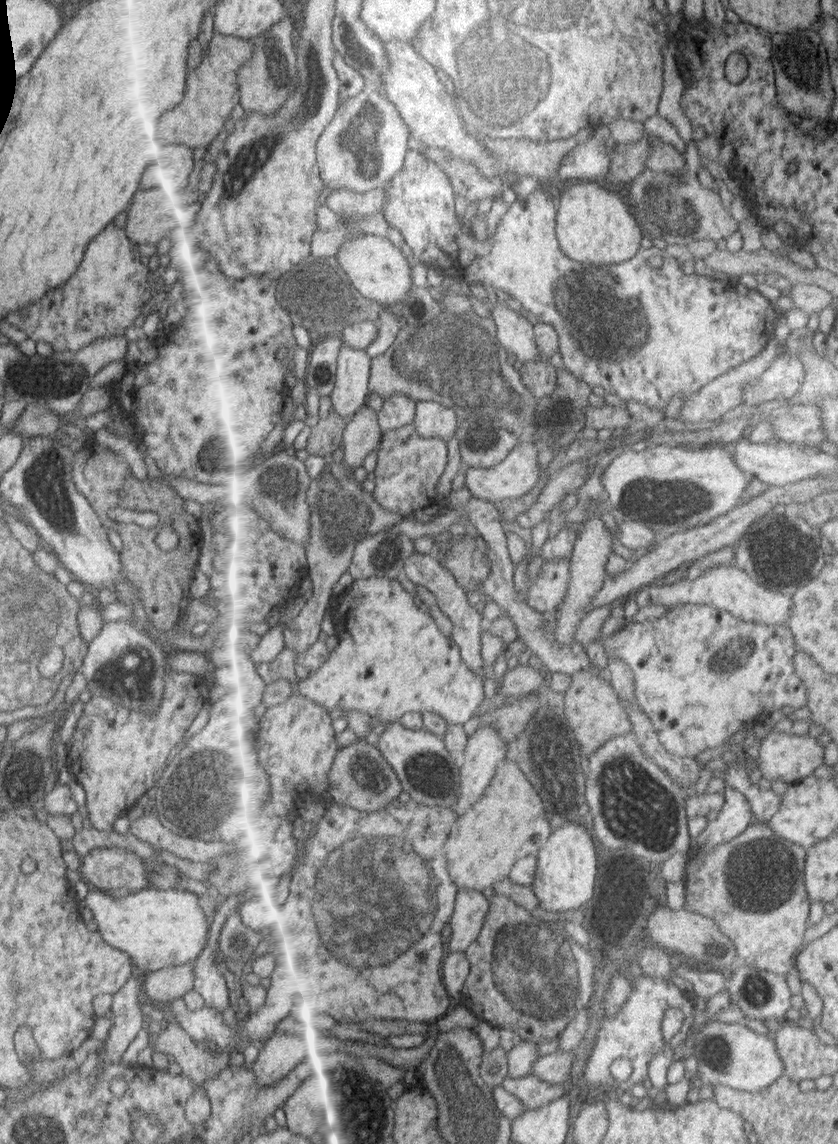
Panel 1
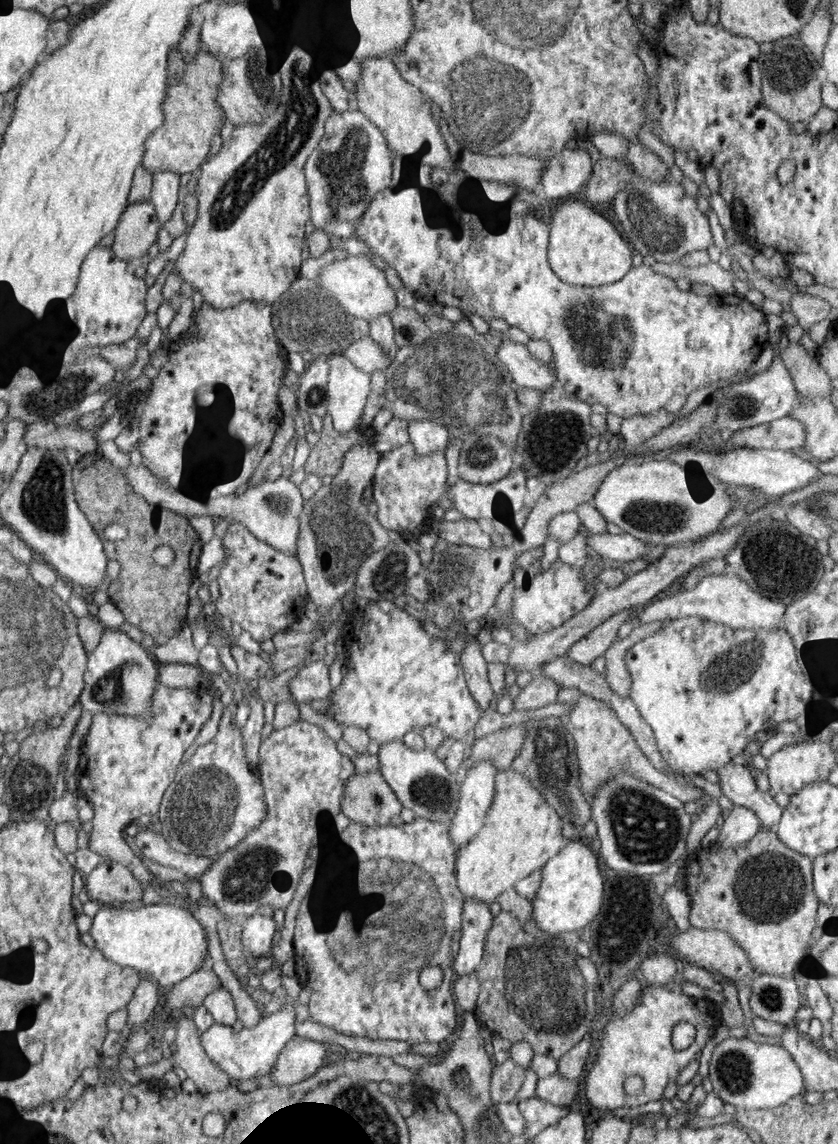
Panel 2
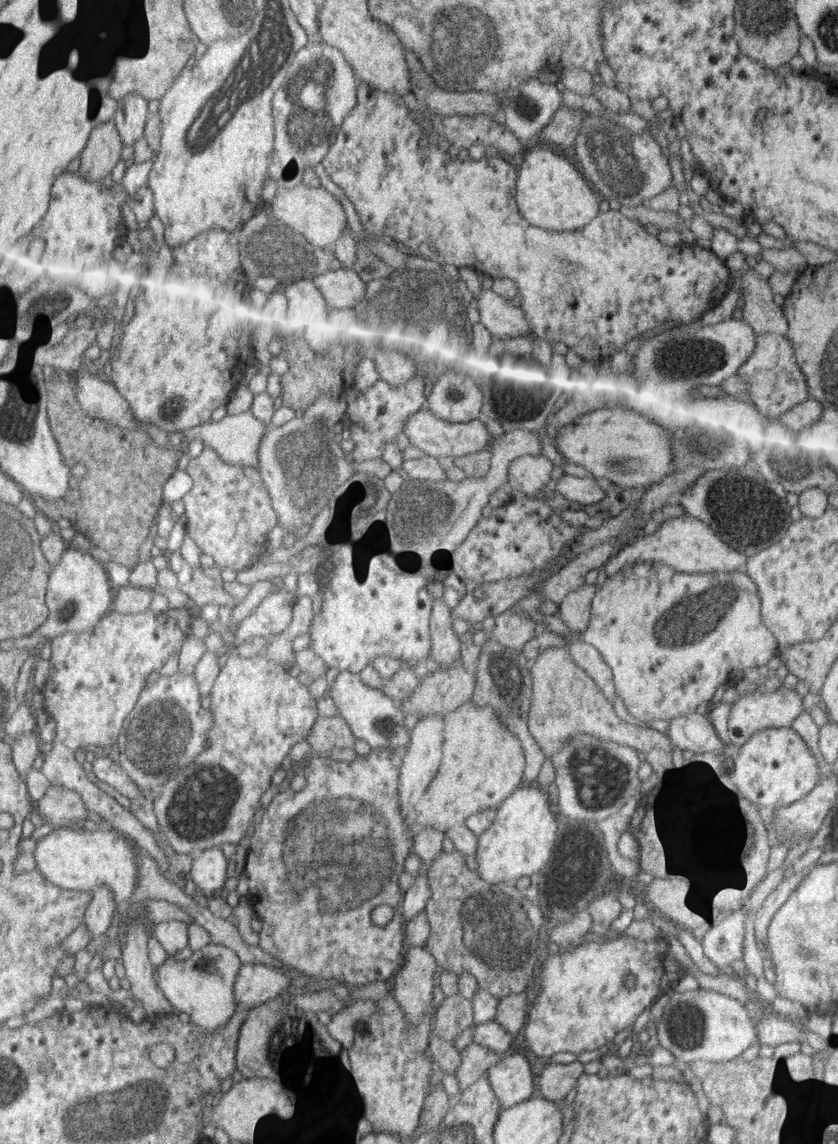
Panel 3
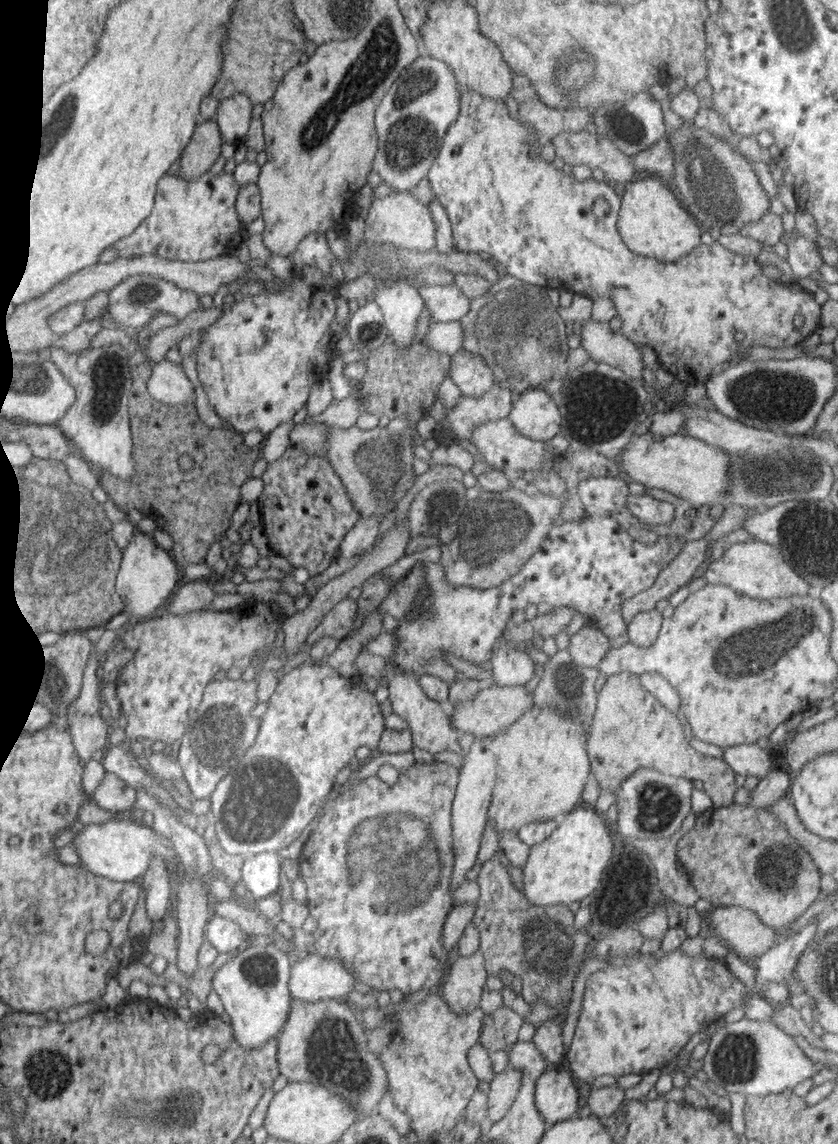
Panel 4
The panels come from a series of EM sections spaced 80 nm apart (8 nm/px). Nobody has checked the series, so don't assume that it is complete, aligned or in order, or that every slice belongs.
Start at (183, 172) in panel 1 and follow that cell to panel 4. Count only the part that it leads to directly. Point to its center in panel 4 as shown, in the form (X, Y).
(235, 114)

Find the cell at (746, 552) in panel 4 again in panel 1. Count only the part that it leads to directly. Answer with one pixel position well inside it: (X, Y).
(727, 587)

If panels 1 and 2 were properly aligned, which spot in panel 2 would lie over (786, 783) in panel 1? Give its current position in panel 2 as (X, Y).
(793, 796)

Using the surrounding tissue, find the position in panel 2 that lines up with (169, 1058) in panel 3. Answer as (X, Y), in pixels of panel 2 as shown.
(223, 1129)

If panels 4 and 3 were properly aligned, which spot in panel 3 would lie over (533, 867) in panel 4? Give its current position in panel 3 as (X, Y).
(476, 850)

